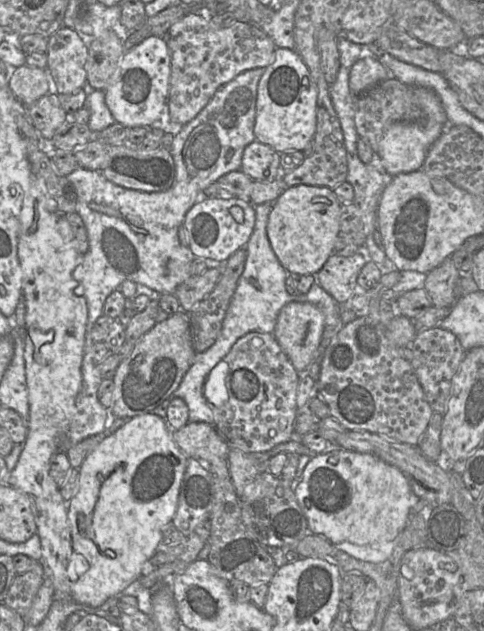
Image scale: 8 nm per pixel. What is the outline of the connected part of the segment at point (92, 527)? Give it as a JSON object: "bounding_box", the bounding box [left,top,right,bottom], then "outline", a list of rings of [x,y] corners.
{"bounding_box":[68,413,187,608],"outline":[[[151,413],[137,415],[131,419],[128,419],[117,431],[106,436],[85,458],[83,464],[79,468],[79,490],[71,499],[68,509],[68,519],[70,522],[73,549],[76,553],[82,555],[86,560],[84,574],[72,587],[71,598],[74,601],[94,608],[100,607],[106,602],[107,599],[121,594],[134,581],[140,579],[144,564],[156,553],[158,546],[162,542],[163,529],[172,523],[173,517],[177,510],[181,481],[183,479],[186,467],[187,457],[176,445],[175,440],[167,429],[164,419]]]}

